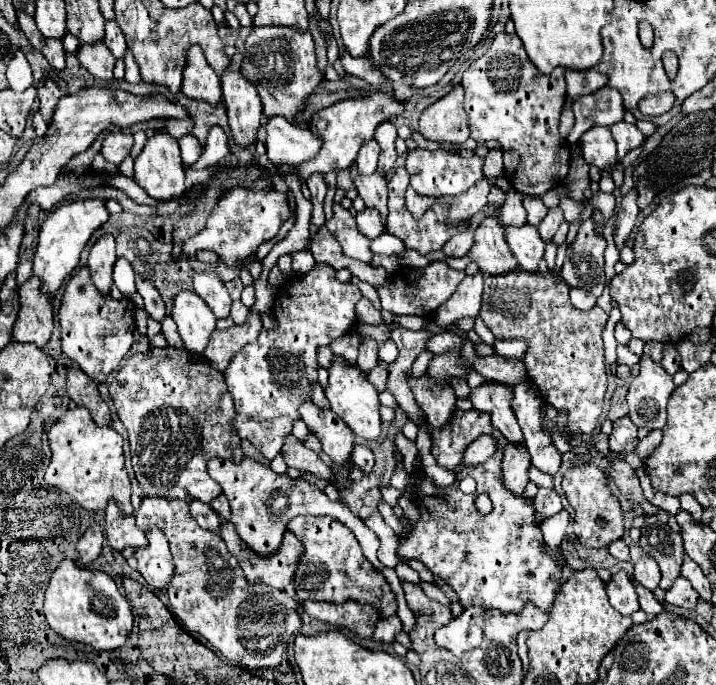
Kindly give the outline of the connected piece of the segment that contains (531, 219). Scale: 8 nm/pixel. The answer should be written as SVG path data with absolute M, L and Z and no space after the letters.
M530 195L524 197L524 207L528 211L528 223L534 223L534 225L538 225L548 211L548 207L540 201L540 197L530 197Z

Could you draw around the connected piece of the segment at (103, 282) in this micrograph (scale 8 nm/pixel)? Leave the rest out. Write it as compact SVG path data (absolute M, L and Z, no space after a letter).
M106 233L92 245L90 255L88 255L90 275L100 293L110 291L114 261L116 261L116 243L114 243L114 237Z

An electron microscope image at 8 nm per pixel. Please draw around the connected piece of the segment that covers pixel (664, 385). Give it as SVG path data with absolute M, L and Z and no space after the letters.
M640 357L640 373L632 379L628 387L628 417L636 427L646 427L648 431L662 429L666 425L666 403L676 389L672 375L662 369L652 357Z

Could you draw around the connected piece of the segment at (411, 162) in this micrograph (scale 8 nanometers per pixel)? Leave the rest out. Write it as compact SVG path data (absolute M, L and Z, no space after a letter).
M414 149L408 151L406 157L406 171L410 173L410 185L418 195L428 195L428 197L444 197L444 195L460 195L462 191L468 191L478 179L484 179L484 159L474 155L474 157L460 157L454 151L448 149L436 149L436 151L424 151L424 149Z

